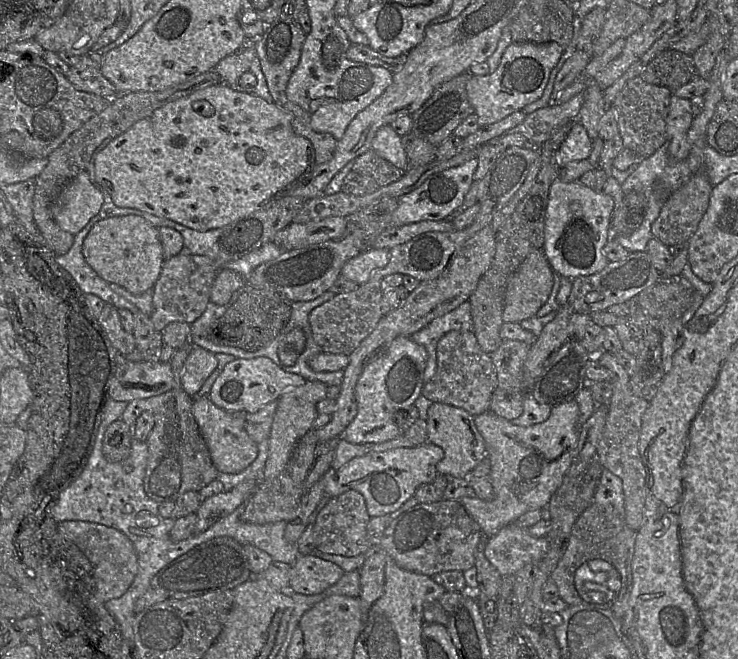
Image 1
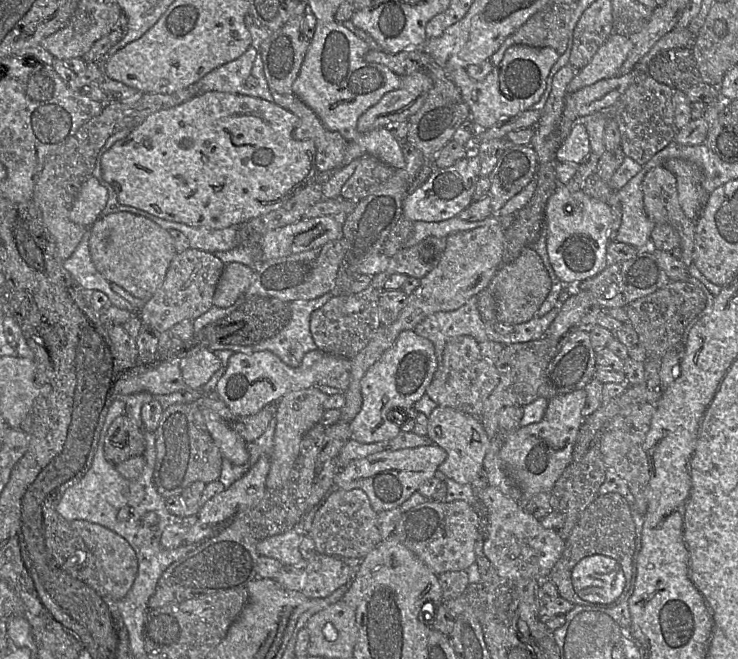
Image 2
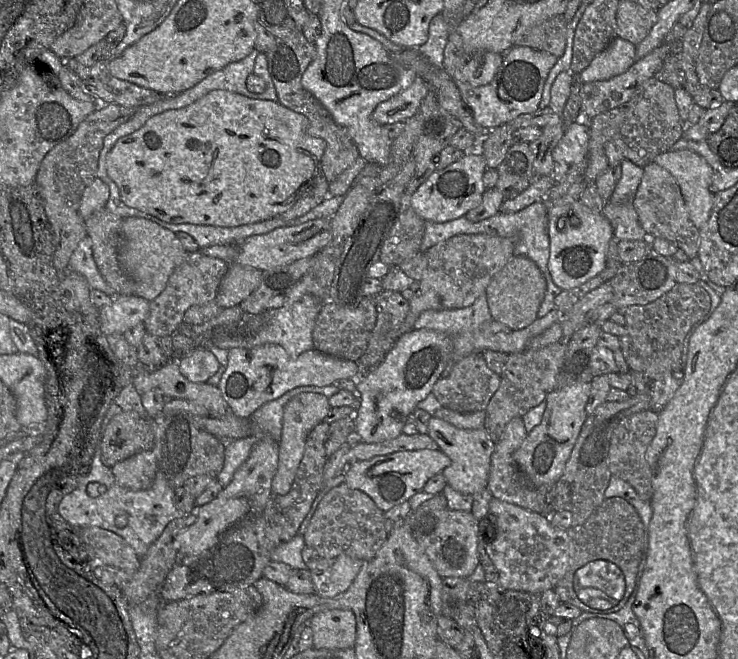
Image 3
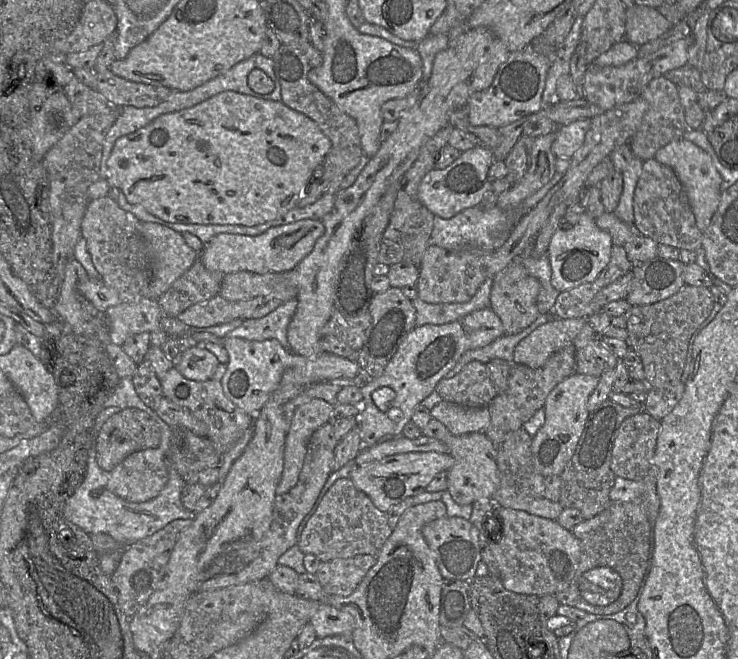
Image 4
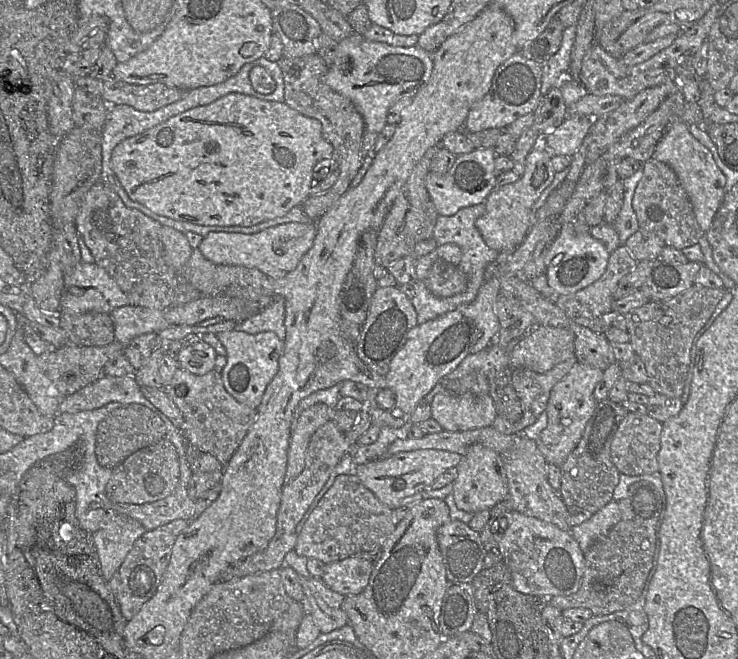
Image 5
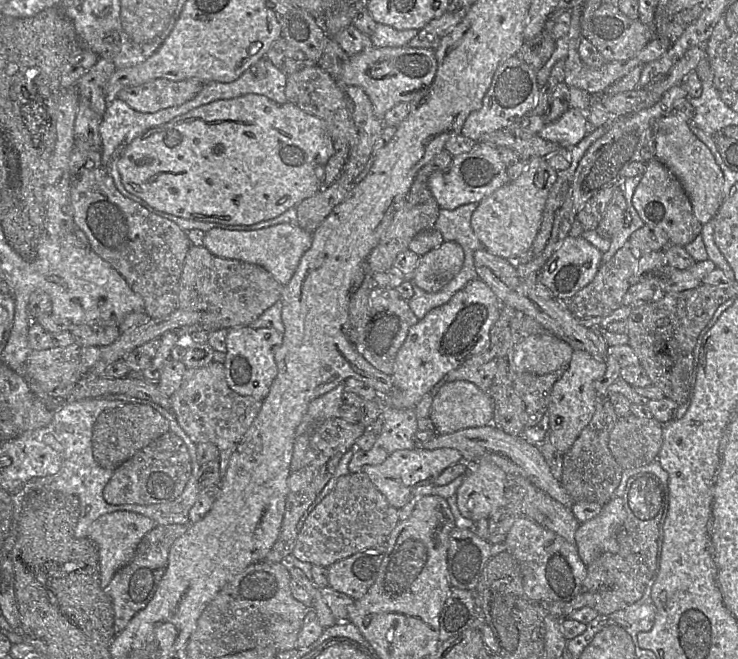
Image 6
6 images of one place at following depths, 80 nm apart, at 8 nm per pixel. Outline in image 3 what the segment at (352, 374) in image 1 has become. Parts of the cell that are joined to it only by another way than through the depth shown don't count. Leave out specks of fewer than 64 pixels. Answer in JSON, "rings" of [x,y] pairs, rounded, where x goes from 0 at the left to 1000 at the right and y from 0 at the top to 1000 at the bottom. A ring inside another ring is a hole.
{"rings":[[[623,355],[583,375],[575,384],[579,405],[568,437],[554,455],[554,475],[538,501],[538,514],[560,501],[568,478],[577,470],[623,469],[637,464],[659,442],[667,422],[696,390],[698,360],[663,355]]]}

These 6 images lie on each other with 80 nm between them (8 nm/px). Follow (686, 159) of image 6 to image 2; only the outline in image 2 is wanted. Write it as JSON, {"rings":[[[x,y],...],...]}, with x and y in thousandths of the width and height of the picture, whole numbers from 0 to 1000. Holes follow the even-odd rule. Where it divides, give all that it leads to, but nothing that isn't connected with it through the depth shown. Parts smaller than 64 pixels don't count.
{"rings":[[[920,240],[901,244],[898,253],[916,269],[920,307],[928,326],[944,335],[961,296],[953,284],[950,256],[939,246]]]}

